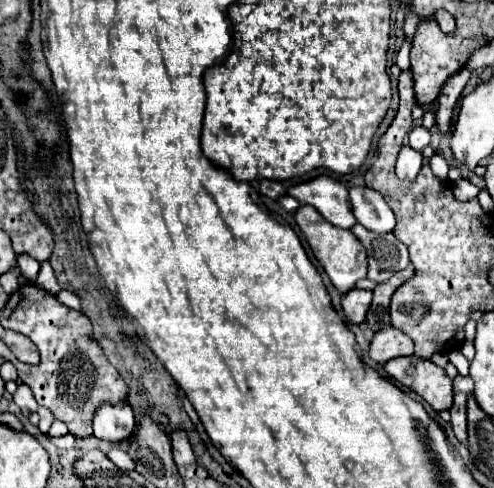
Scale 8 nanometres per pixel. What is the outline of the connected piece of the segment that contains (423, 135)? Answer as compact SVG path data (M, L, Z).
M419 126L419 128L413 128L413 130L409 132L407 144L409 144L413 150L419 150L419 152L421 152L425 146L429 146L429 140L431 140L429 130L425 130L423 126Z

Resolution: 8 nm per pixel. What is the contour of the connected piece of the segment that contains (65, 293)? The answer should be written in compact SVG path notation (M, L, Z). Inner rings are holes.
M61 290L61 292L57 294L57 298L59 298L59 302L61 302L63 306L67 306L67 308L75 308L75 310L81 310L79 298L77 298L73 292L69 292L69 290Z

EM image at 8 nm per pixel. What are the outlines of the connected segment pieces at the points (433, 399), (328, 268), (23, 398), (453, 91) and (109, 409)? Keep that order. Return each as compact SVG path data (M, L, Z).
M407 356L407 358L393 358L385 364L385 370L423 396L423 400L433 406L433 410L449 410L453 404L453 390L451 390L451 378L445 374L443 368L433 364L431 360Z
M299 206L299 210L295 212L295 220L297 220L303 236L307 238L313 256L319 260L319 264L323 266L323 270L327 272L327 276L331 278L333 286L341 294L347 294L349 290L353 290L355 282L367 276L367 252L365 252L363 244L359 244L359 240L355 238L355 234L351 230L335 228L333 224L329 224L311 206Z
M21 384L21 386L17 388L17 392L13 394L13 400L15 400L15 404L17 404L19 408L27 408L29 412L37 412L37 400L35 400L31 388L25 386L25 384Z
M461 68L455 76L451 76L451 80L446 81L441 89L437 99L439 109L436 114L436 125L439 126L441 134L447 134L447 130L449 130L453 108L455 108L459 96L461 96L469 76L471 76L471 70L469 68Z
M105 404L95 414L93 430L95 430L97 438L113 442L113 444L127 440L131 436L131 432L135 430L131 406L129 404L117 404L117 406Z

